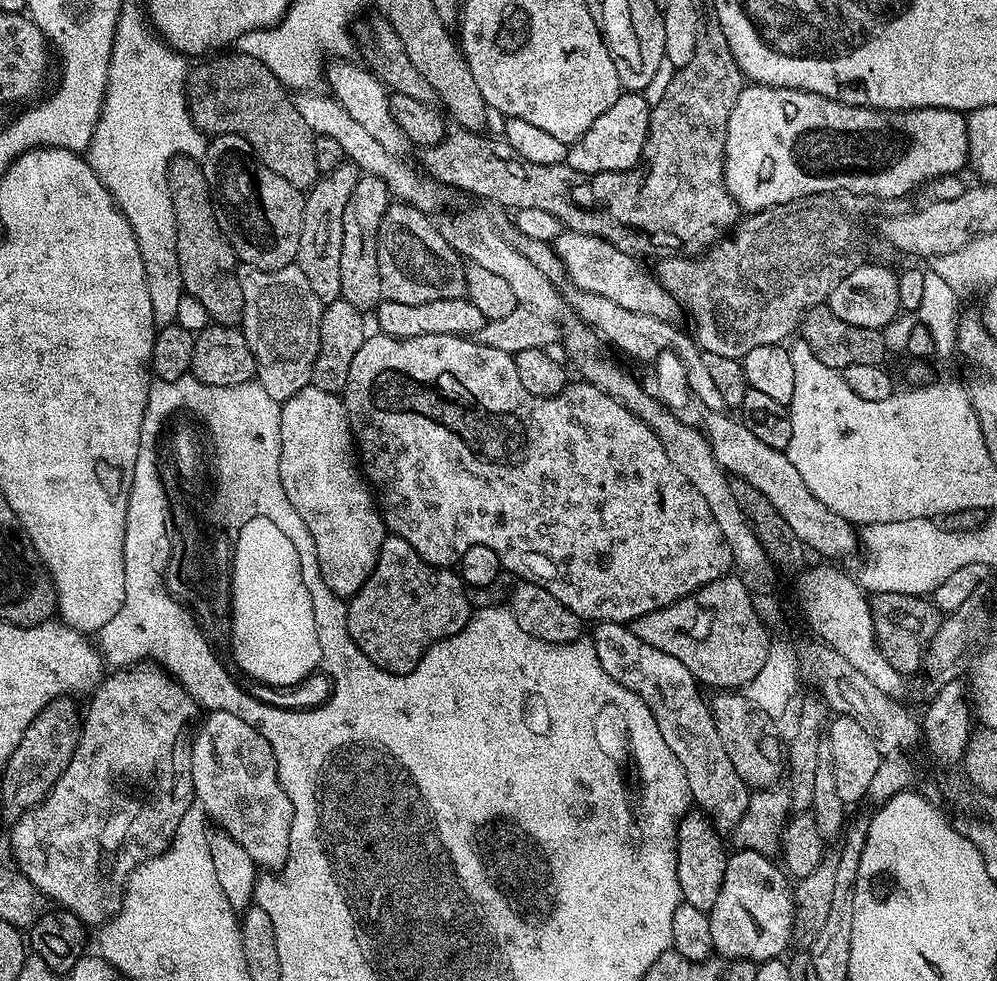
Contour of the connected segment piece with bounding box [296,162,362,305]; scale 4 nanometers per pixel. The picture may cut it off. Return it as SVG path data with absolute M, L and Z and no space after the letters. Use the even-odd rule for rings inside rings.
M352 163L339 164L334 170L323 173L304 197L304 217L302 218L302 238L298 246L296 264L306 274L310 290L318 294L325 305L341 299L342 290L342 214L354 186L358 186L361 171Z

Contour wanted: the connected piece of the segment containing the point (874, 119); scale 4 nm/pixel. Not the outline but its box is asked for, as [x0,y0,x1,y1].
[724,82,968,214]

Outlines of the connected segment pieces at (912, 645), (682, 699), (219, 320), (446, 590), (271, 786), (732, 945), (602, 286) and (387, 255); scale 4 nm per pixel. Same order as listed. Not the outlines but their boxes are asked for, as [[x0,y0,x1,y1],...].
[[870,592,942,674],[590,620,750,833],[168,156,244,325],[347,534,474,672],[191,711,292,870],[708,848,798,962],[554,231,681,321],[378,202,468,306]]

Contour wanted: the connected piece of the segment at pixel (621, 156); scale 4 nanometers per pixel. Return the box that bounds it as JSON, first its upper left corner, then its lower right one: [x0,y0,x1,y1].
[568,91,650,176]

